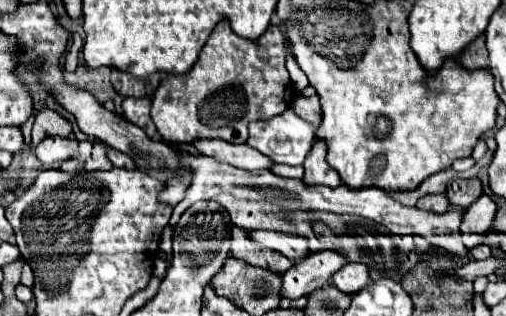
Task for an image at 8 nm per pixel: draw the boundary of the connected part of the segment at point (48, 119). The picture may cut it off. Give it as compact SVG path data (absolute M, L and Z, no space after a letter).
M43 109L35 115L35 123L33 123L33 141L31 145L39 145L39 141L43 141L43 137L71 137L71 123L67 119L63 119L59 113L51 111L51 109Z

